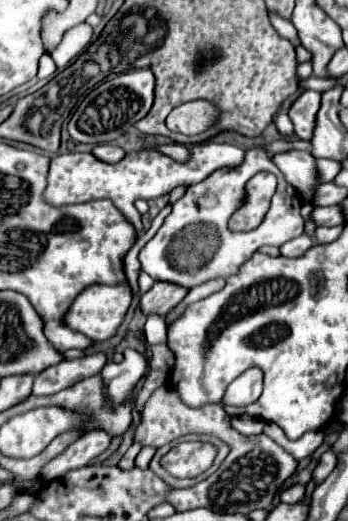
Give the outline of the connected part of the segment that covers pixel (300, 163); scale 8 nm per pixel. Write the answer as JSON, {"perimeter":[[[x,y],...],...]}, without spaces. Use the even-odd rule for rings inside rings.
{"perimeter":[[[280,152],[272,156],[272,162],[278,166],[278,170],[284,174],[286,182],[306,194],[306,198],[312,198],[314,186],[316,186],[316,166],[314,156],[304,152]]]}

